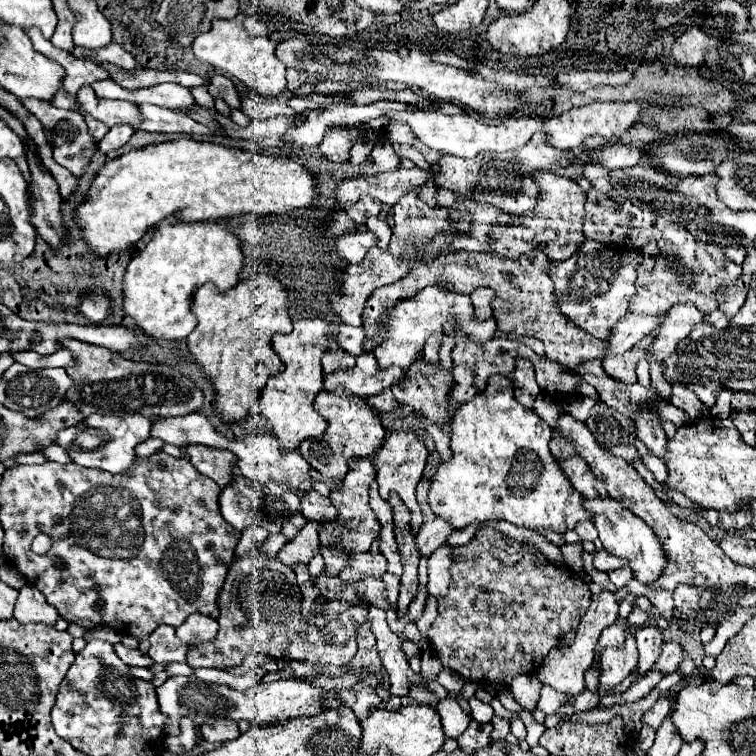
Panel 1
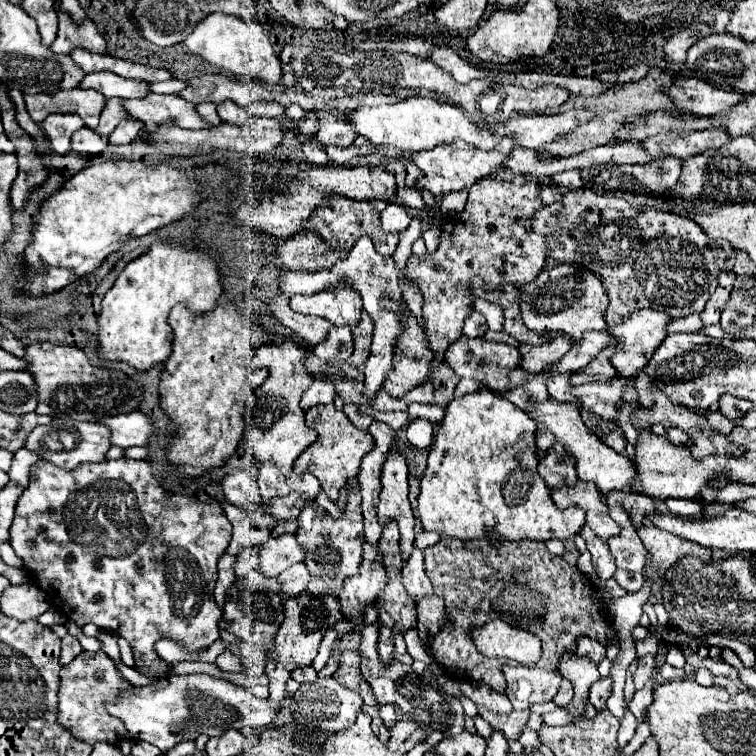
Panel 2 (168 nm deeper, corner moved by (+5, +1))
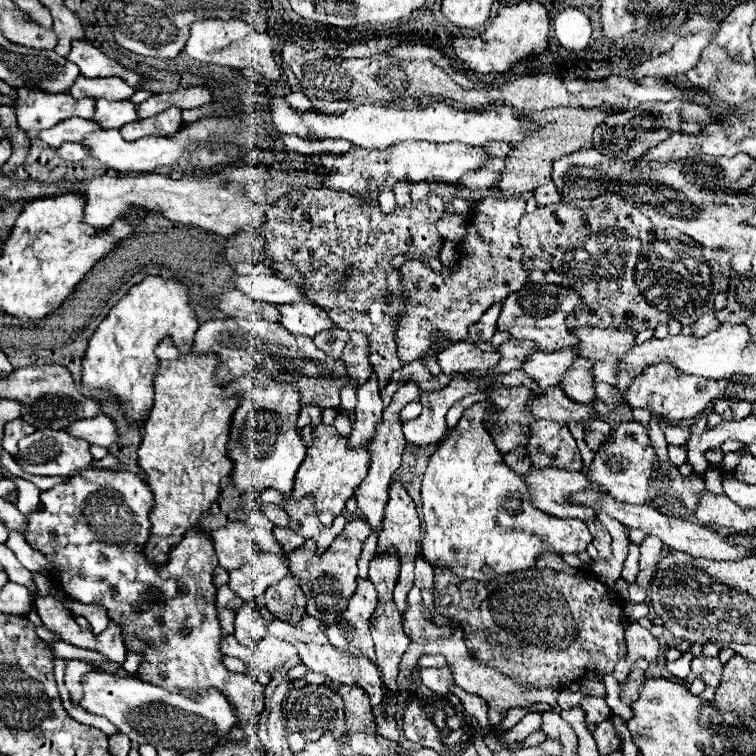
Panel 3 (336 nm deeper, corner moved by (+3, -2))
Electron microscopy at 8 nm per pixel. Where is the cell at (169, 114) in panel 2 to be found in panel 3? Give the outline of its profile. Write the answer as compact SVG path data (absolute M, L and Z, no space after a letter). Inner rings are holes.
M107 99L95 101L93 123L97 123L101 129L121 129L125 123L131 123L135 119L137 113L131 101L117 101L117 103L111 103Z

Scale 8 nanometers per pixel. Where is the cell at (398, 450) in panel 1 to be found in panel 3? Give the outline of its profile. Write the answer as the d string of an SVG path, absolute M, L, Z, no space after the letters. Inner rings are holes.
M393 483L391 491L389 491L389 501L387 501L387 507L385 507L385 519L383 519L383 525L381 525L381 531L379 531L377 555L385 555L389 551L395 551L399 555L401 573L397 577L393 599L395 599L395 605L397 605L401 615L405 615L405 611L407 611L407 593L413 587L413 561L417 557L419 537L421 537L421 521L417 517L415 503L411 501L411 497L407 495L407 491L403 489L401 483Z

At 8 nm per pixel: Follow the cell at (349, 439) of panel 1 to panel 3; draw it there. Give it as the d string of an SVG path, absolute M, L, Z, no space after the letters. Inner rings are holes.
M317 425L313 429L303 429L301 431L307 455L297 471L297 479L291 491L293 499L301 499L311 495L315 499L315 509L319 521L329 527L337 515L343 513L345 501L355 493L357 485L363 483L369 467L369 453L367 449L355 449L351 451L347 447L347 437L339 435L335 427L331 425Z

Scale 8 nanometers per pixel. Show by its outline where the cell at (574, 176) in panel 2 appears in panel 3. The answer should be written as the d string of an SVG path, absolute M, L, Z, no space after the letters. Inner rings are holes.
M547 183L547 185L541 185L533 191L535 195L535 201L537 201L537 207L541 205L547 205L547 203L559 203L561 197L557 195L557 189L553 187L553 183Z

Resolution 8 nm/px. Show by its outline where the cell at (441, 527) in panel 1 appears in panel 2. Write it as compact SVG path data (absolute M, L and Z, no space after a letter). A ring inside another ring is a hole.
M413 546L413 552L409 556L409 560L403 566L403 586L407 588L407 592L417 600L431 596L433 594L433 586L429 582L429 578L425 576L425 566L423 566L423 550Z

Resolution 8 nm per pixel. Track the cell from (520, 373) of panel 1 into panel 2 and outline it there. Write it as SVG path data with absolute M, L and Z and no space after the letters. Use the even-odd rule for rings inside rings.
M461 336L459 340L455 340L451 344L451 348L447 348L445 362L455 370L455 374L459 378L479 380L479 382L487 384L489 388L493 388L495 392L505 394L505 392L509 392L509 374L521 366L521 352L515 346L509 346L509 344Z

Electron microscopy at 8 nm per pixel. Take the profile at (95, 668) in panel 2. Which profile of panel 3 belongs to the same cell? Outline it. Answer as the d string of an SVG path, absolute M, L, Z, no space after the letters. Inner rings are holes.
M65 659L65 685L71 693L73 703L79 703L81 699L81 675L85 673L89 673L89 665L85 661Z

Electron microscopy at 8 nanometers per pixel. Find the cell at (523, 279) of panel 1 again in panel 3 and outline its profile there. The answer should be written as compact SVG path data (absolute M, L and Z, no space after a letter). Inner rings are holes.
M353 331L341 355L341 361L345 365L345 375L357 385L363 385L371 377L369 351L365 351L365 347L369 347L365 343L365 335Z

